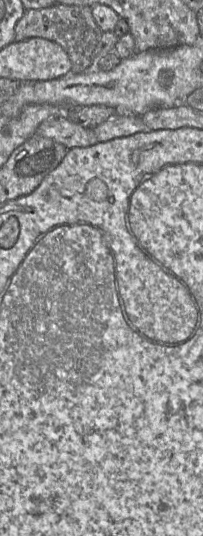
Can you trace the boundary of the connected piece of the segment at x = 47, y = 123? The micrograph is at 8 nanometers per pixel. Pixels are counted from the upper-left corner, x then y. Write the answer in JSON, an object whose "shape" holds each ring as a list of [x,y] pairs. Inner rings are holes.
{"shape":[[[56,115],[42,122],[36,134],[53,139],[68,149],[89,147],[98,143],[93,128],[73,123],[64,115]]]}

